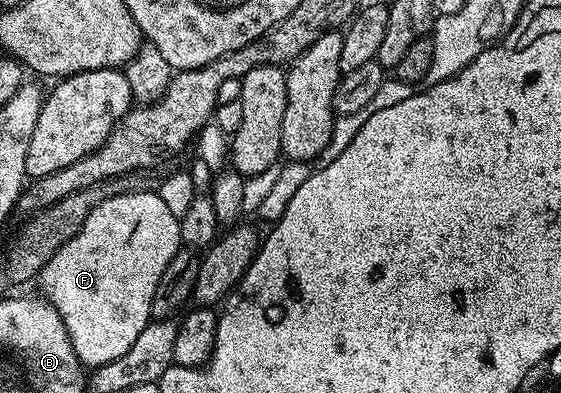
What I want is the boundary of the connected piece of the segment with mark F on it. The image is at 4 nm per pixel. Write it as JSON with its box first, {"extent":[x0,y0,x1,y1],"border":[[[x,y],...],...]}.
{"extent":[38,190,181,368],"border":[[[147,190],[146,192],[119,194],[113,198],[102,200],[102,204],[98,204],[98,208],[94,208],[94,212],[90,212],[90,217],[86,219],[86,224],[78,232],[78,236],[74,236],[66,244],[62,244],[62,248],[58,248],[58,252],[54,252],[52,259],[40,270],[38,283],[40,282],[41,288],[44,289],[41,290],[43,297],[48,299],[48,303],[58,312],[58,316],[62,316],[70,340],[74,344],[74,352],[85,367],[95,368],[102,364],[110,364],[110,360],[118,360],[118,356],[122,356],[122,352],[130,352],[130,344],[134,344],[134,340],[138,340],[142,328],[146,328],[148,323],[153,321],[154,292],[160,287],[162,272],[166,272],[166,266],[170,264],[170,260],[174,260],[174,256],[181,248],[179,217],[166,208],[166,203],[160,198],[159,193]]]}

